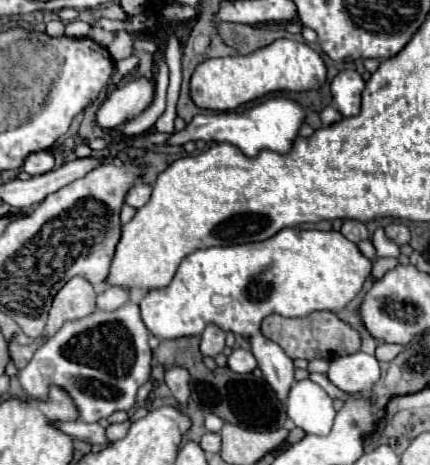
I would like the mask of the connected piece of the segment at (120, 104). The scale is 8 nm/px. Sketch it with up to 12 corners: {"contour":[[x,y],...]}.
{"contour":[[155,80],[117,86],[95,112],[99,128],[117,128],[155,98]]}

